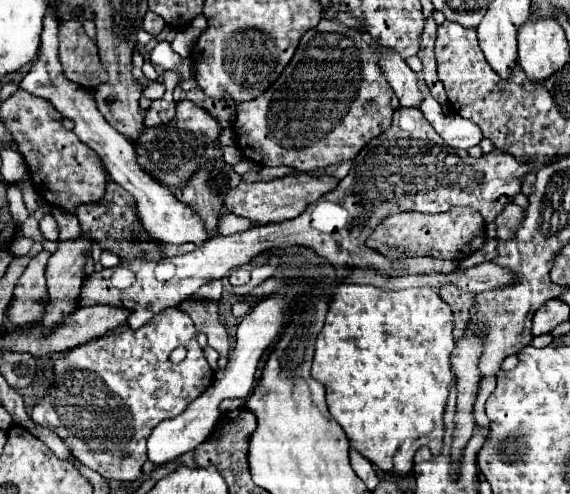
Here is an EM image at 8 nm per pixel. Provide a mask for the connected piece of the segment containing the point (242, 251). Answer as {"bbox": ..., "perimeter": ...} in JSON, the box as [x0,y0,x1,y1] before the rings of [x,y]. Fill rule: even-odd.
{"bbox":[81,107,541,329],"perimeter":[[[401,107],[393,115],[389,131],[369,141],[369,145],[365,145],[361,153],[353,159],[347,177],[343,177],[333,191],[323,195],[325,201],[335,201],[349,211],[349,221],[341,231],[330,235],[330,216],[326,216],[330,214],[330,210],[328,208],[328,212],[322,211],[317,207],[318,202],[315,202],[308,205],[297,219],[259,225],[249,231],[227,237],[217,235],[185,255],[163,257],[159,261],[131,259],[131,261],[121,261],[117,267],[95,271],[81,289],[81,305],[101,303],[101,305],[133,309],[133,317],[129,317],[127,323],[131,329],[139,329],[159,311],[167,307],[177,307],[181,301],[189,299],[201,285],[215,279],[223,279],[227,271],[249,263],[257,253],[271,247],[289,247],[289,245],[307,245],[315,249],[321,257],[325,257],[331,265],[337,267],[339,279],[345,277],[343,267],[375,267],[387,275],[427,273],[427,271],[447,273],[457,269],[460,261],[428,256],[390,260],[389,257],[369,249],[365,245],[365,239],[375,229],[375,225],[379,225],[385,217],[401,211],[439,213],[449,207],[465,205],[481,213],[481,217],[487,223],[491,223],[511,201],[511,197],[521,191],[519,179],[525,173],[539,167],[541,167],[539,163],[519,163],[513,155],[499,149],[493,149],[489,155],[483,155],[479,159],[469,157],[467,151],[449,147],[435,133],[435,129],[429,125],[429,121],[423,117],[419,109]],[[469,173],[473,173],[471,177]],[[115,273],[119,273],[119,277],[125,279],[121,287],[113,285]]]}

